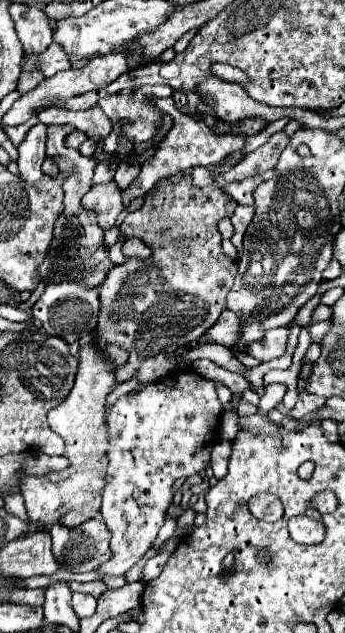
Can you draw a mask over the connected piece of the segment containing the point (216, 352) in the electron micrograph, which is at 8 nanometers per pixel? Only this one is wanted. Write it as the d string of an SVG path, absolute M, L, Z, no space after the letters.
M212 343L205 344L197 348L190 348L187 352L184 352L182 355L178 355L177 357L183 357L185 359L190 359L191 361L209 359L222 368L244 376L245 372L248 371L248 368L232 356L233 355L229 348Z

